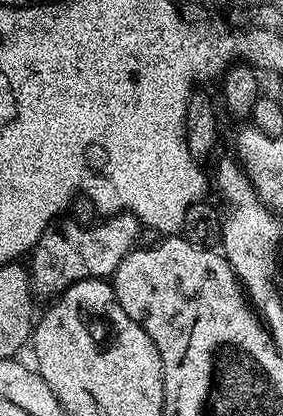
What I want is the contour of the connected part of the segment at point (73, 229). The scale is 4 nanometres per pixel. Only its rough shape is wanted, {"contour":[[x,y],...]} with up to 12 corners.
{"contour":[[125,212],[42,231],[28,258],[39,299],[113,275],[139,245]]}

